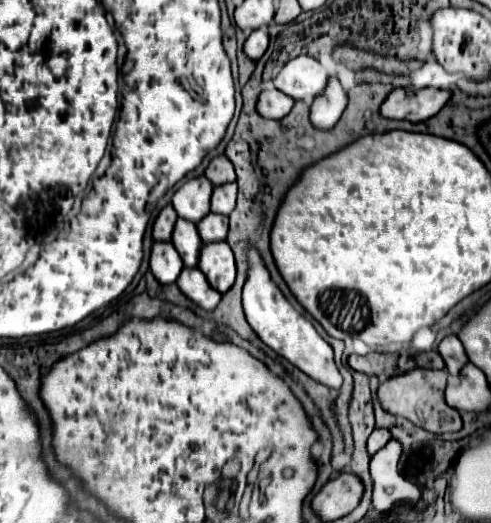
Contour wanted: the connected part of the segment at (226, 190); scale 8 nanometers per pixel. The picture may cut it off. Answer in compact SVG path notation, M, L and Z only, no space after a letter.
M236 183L222 185L212 193L212 213L230 215L236 207Z

